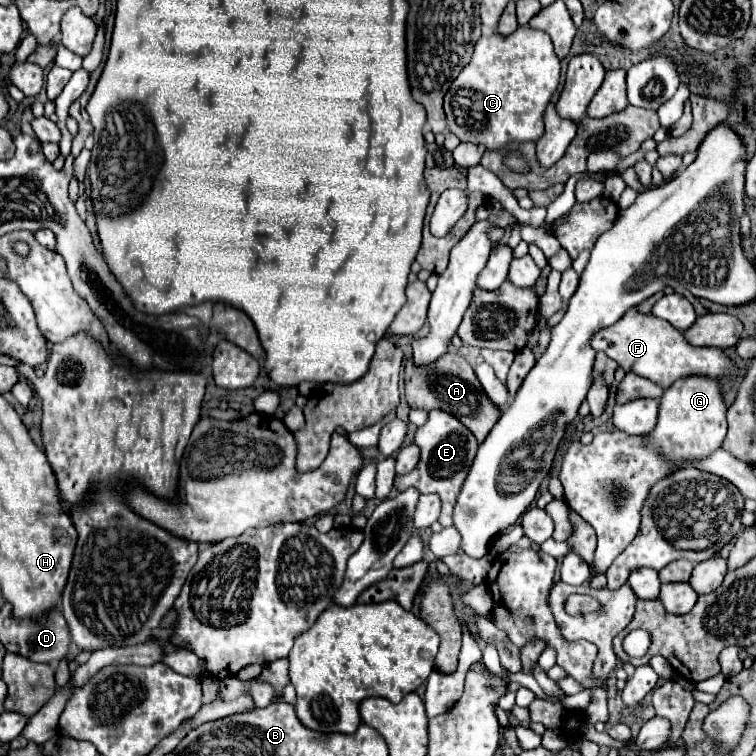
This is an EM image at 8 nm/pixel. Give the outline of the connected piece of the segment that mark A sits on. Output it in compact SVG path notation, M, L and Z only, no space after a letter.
M453 350L443 354L443 358L439 358L439 362L433 362L431 366L415 366L415 362L411 362L409 358L405 366L405 398L409 408L419 408L427 412L439 408L447 414L453 414L475 434L479 444L485 440L485 436L491 432L491 428L501 416L501 412L481 392L481 384L475 378L469 362Z

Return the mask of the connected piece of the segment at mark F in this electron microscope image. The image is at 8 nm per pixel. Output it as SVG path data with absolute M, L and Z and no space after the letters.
M637 308L627 310L627 314L623 314L623 318L619 322L615 322L613 326L599 330L599 334L595 334L595 338L591 338L591 346L595 350L605 352L625 372L633 372L643 378L649 378L663 388L669 388L677 378L685 378L691 374L721 378L723 374L735 372L733 362L725 356L723 350L695 348L667 320L655 318L653 314L641 314L641 312L637 312Z

